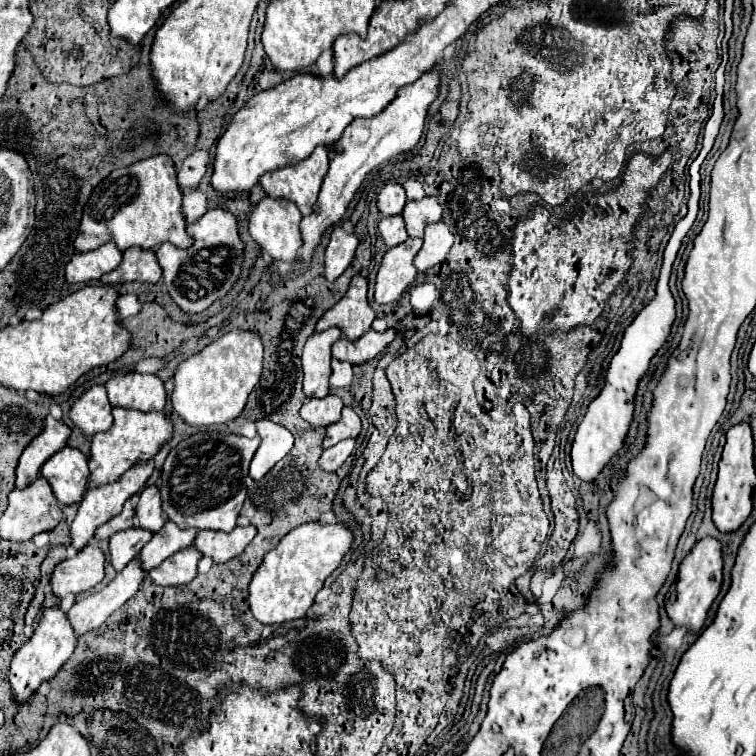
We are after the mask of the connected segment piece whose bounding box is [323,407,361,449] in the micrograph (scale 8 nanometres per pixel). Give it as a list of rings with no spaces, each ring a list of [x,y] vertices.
[[[345,407],[341,419],[327,427],[327,433],[323,437],[323,449],[329,449],[331,445],[335,445],[343,439],[349,439],[349,437],[355,439],[359,435],[359,431],[361,431],[359,415],[351,407]]]

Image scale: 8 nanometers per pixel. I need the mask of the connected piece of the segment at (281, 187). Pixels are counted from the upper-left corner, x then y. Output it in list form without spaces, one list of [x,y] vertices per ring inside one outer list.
[[[317,147],[307,159],[265,173],[259,183],[269,197],[285,197],[293,201],[303,215],[313,211],[323,177],[329,169],[325,147]]]

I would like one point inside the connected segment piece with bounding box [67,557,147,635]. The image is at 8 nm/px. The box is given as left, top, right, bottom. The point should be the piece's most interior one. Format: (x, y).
(88, 613)

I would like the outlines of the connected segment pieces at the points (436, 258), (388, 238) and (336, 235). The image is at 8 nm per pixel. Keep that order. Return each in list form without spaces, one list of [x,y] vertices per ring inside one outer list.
[[[443,221],[427,225],[425,243],[415,257],[415,267],[419,271],[425,271],[425,269],[441,263],[445,259],[445,255],[449,253],[451,245],[453,245],[453,233],[449,231],[449,227]]]
[[[393,215],[393,217],[383,217],[379,221],[379,233],[385,239],[387,247],[395,247],[401,245],[409,235],[405,229],[405,221],[401,215]]]
[[[335,227],[331,233],[331,241],[325,249],[325,279],[335,281],[341,273],[351,265],[355,257],[355,249],[359,239],[355,235],[345,233],[341,227]]]

